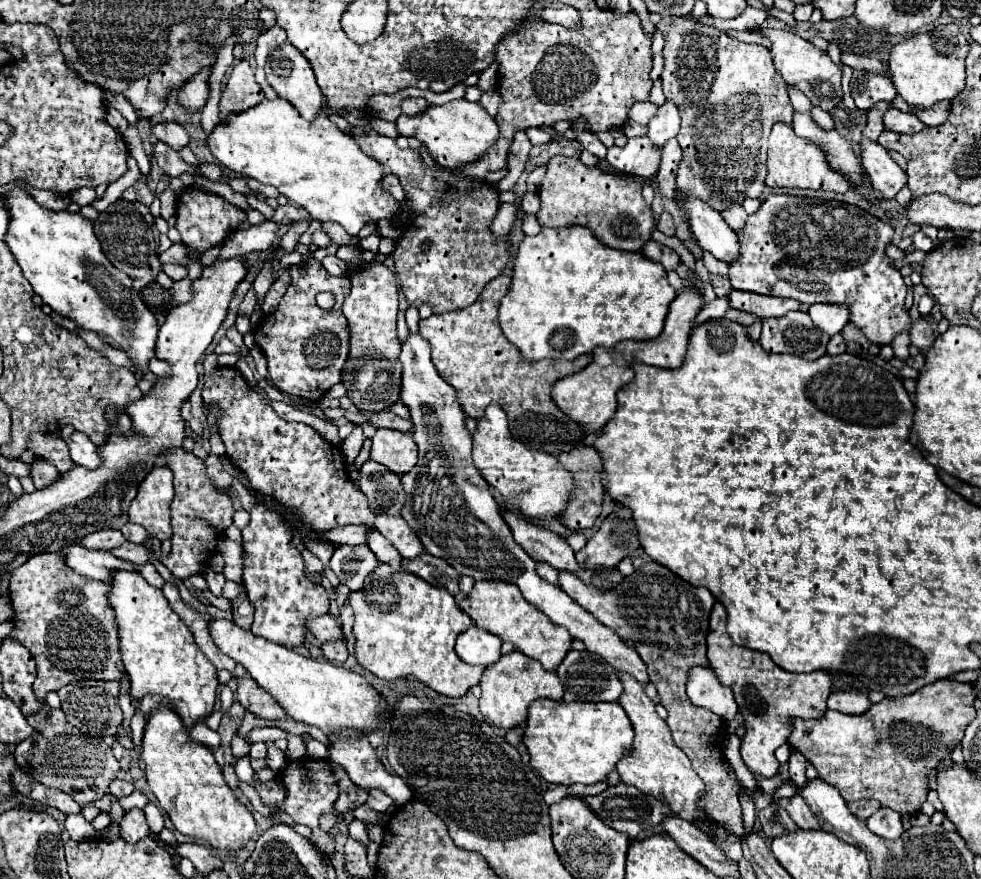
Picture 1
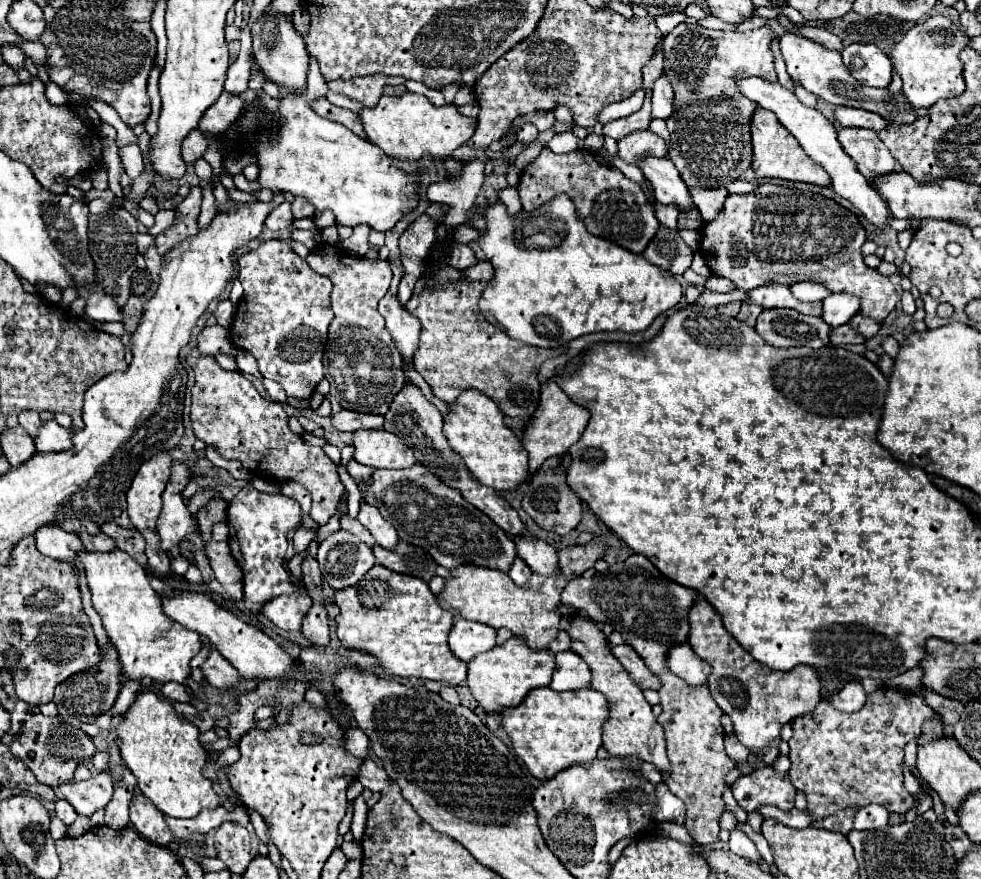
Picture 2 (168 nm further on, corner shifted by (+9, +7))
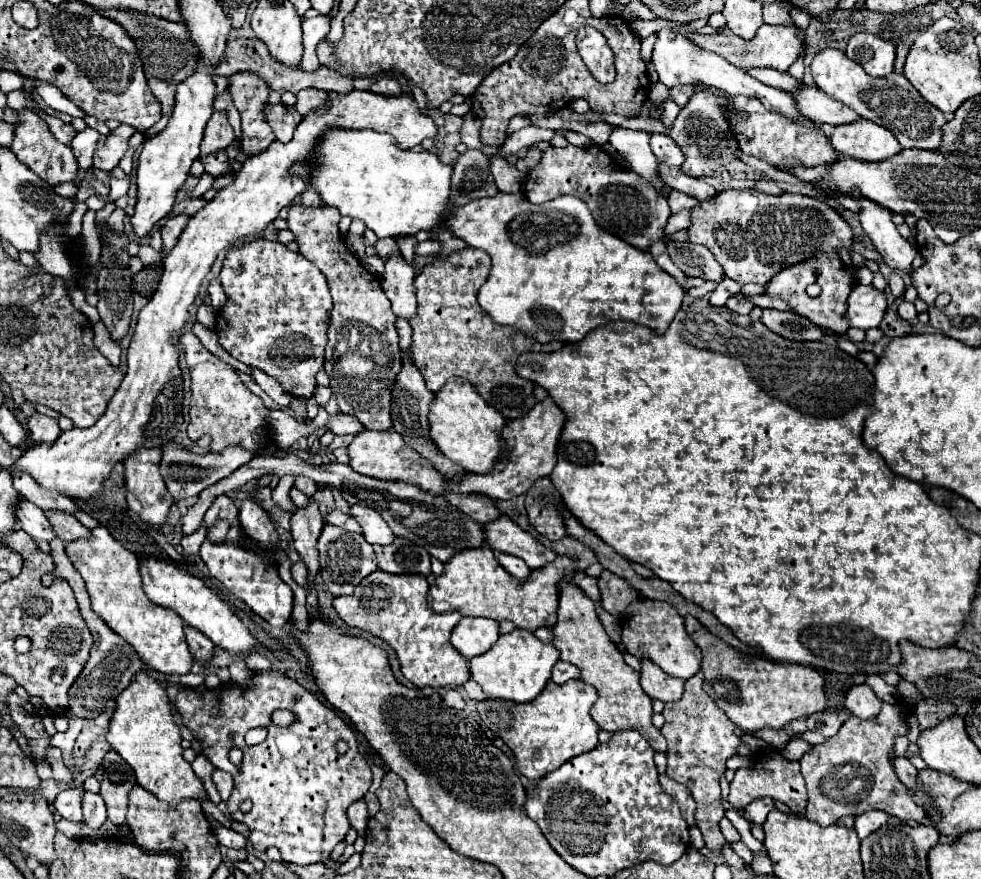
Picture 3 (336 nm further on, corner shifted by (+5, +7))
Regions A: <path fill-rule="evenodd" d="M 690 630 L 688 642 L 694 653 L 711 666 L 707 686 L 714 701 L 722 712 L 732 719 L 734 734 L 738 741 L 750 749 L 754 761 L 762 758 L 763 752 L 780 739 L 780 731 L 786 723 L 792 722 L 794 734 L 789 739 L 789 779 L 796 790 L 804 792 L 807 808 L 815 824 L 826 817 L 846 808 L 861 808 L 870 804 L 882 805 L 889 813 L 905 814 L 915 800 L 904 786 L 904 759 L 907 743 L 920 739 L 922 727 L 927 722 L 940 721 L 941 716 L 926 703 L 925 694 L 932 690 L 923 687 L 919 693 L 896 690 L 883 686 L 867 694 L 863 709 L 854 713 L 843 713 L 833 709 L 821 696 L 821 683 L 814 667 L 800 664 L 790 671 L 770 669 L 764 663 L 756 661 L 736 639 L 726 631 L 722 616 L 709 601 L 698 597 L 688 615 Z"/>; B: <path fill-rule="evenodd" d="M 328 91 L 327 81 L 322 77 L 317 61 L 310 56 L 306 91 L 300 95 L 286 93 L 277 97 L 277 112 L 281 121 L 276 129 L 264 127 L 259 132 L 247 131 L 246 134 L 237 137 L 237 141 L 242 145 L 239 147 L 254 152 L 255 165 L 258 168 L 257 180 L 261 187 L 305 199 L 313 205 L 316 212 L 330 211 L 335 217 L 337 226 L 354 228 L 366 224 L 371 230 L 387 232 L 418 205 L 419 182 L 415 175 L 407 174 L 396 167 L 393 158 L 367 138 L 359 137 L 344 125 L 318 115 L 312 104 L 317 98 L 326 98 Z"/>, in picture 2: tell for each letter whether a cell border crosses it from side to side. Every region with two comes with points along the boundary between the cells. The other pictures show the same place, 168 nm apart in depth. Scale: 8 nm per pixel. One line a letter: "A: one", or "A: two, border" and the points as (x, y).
A: two, border (822, 700), (817, 703), (811, 712), (796, 716), (792, 722)
B: one

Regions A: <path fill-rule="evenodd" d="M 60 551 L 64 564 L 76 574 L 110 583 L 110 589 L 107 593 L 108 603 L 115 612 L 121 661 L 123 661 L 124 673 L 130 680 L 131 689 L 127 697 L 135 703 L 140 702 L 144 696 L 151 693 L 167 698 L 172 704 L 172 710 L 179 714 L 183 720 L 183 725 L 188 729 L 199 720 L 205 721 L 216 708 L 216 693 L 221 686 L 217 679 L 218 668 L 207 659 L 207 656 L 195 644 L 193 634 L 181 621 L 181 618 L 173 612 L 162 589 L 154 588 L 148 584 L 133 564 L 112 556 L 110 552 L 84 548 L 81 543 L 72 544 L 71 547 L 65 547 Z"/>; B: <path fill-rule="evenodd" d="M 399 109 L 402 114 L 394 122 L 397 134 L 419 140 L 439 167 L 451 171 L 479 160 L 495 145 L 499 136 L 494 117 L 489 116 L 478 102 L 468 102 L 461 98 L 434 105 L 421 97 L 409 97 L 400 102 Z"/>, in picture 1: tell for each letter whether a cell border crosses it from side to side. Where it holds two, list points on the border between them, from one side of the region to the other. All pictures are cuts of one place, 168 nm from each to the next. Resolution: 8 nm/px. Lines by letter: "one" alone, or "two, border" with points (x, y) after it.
A: two, border (136, 568), (133, 570), (115, 570), (110, 575), (110, 583)
B: two, border (429, 105), (413, 115), (402, 113)

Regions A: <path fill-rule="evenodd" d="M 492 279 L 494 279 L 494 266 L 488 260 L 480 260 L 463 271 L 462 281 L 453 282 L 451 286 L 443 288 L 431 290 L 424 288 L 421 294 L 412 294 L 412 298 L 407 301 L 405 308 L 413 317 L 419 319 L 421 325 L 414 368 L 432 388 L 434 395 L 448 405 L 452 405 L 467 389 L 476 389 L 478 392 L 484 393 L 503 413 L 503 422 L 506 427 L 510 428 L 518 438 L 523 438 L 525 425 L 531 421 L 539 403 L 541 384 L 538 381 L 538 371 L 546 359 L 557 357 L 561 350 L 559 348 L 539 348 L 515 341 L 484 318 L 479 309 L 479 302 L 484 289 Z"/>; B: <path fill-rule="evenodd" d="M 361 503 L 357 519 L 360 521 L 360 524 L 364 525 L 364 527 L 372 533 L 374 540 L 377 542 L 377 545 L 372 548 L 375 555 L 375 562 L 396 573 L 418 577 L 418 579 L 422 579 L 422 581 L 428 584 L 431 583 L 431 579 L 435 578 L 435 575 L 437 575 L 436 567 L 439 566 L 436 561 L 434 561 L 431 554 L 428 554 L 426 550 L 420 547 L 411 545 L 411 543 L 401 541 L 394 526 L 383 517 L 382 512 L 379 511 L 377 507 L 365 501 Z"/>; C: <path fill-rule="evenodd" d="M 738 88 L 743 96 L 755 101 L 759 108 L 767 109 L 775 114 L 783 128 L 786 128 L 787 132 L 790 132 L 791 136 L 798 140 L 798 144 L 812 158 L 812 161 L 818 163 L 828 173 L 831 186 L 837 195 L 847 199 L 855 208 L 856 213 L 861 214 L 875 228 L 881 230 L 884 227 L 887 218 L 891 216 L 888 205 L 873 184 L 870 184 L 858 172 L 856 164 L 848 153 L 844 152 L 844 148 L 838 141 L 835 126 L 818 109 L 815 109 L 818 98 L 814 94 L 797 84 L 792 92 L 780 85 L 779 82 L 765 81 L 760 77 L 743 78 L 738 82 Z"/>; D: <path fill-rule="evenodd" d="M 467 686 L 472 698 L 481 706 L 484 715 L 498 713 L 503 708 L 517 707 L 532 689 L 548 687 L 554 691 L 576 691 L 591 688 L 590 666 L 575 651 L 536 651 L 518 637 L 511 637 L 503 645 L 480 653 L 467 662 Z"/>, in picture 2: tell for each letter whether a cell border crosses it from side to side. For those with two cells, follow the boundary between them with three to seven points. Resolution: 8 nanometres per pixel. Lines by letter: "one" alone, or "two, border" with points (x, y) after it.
A: one
B: two, border (400, 540), (388, 549), (377, 544)
C: two, border (793, 91), (803, 104), (814, 108)
D: two, border (554, 653), (554, 666), (549, 682), (550, 685)

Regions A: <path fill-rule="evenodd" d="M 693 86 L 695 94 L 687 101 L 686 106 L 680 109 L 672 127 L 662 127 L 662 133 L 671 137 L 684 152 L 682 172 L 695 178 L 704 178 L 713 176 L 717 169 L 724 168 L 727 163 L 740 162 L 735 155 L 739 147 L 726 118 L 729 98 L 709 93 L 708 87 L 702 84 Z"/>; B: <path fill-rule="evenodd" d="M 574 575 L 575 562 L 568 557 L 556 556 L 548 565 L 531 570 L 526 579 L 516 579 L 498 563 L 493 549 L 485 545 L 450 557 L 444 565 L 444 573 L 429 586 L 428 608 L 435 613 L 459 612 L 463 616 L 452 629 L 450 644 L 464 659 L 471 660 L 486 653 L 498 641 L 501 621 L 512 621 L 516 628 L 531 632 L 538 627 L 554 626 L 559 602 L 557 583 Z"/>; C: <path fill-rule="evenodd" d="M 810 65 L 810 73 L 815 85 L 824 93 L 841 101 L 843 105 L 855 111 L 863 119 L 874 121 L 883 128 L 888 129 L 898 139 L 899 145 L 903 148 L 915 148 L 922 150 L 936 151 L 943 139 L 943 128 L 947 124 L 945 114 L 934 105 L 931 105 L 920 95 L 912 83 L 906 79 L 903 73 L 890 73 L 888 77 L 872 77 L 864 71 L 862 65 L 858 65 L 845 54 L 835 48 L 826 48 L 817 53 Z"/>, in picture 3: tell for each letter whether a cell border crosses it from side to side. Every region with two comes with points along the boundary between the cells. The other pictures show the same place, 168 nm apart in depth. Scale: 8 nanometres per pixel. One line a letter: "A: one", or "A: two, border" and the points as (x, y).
A: one
B: two, border (463, 616), (487, 617), (499, 621)
C: one

